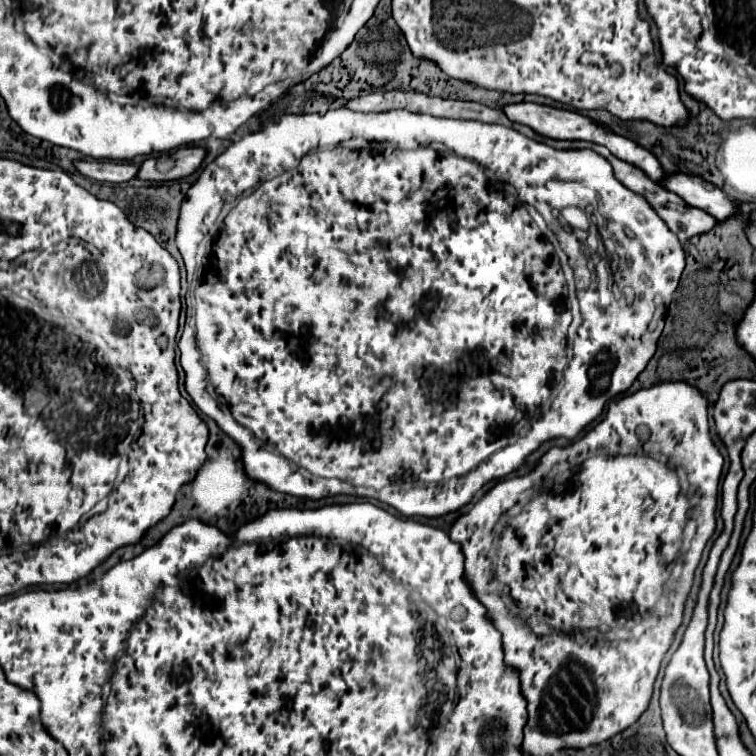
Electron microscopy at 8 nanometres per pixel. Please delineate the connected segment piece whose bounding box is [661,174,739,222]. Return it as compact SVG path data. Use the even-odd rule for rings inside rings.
M671 174L661 182L661 186L679 194L689 206L701 208L701 210L713 214L721 222L737 216L737 212L739 212L739 206L735 200L731 200L721 188L713 186L711 182L705 182L699 176Z

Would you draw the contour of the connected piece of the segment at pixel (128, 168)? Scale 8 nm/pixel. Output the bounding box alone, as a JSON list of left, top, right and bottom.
[75,160,139,182]

